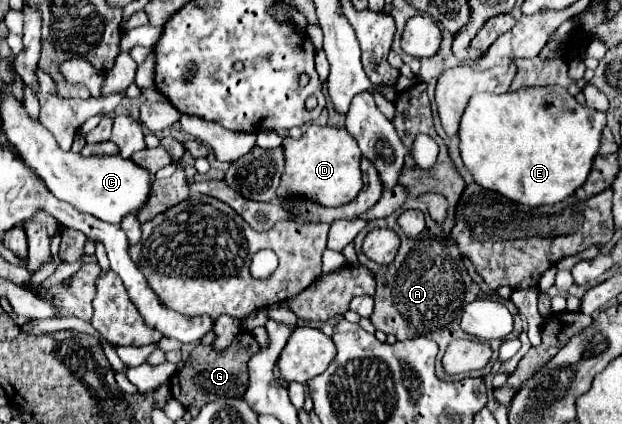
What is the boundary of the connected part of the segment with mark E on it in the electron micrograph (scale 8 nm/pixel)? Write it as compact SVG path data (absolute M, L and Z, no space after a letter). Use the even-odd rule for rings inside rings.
M528 87L528 89L518 89L518 91L508 91L508 93L502 93L502 95L494 95L494 93L476 93L472 95L472 99L468 101L468 107L464 111L464 117L460 121L460 131L458 131L458 137L460 137L460 155L462 155L462 161L464 165L470 169L470 173L474 175L474 181L478 185L482 185L484 189L492 189L492 191L498 191L500 195L516 201L516 203L522 203L522 205L530 205L530 207L538 207L538 205L552 205L552 203L560 203L564 201L566 197L574 195L576 189L580 189L584 185L584 181L588 179L590 175L590 169L592 169L592 161L596 159L598 155L598 149L600 149L600 139L602 139L602 131L606 127L606 113L598 111L598 109L592 109L592 107L586 107L586 105L580 105L564 87Z

